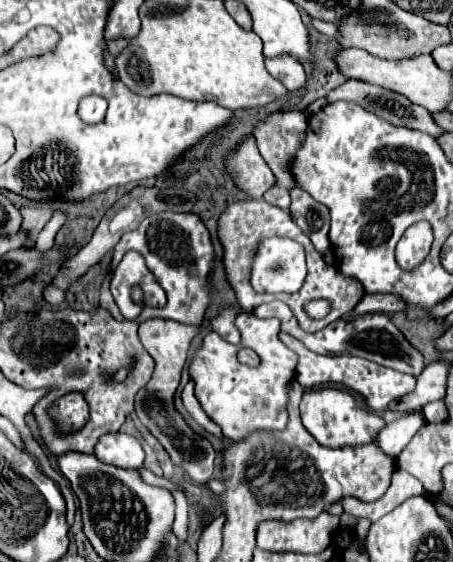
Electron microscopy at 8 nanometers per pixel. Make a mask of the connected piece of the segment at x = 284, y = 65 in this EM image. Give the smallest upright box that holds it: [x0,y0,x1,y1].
[266,57,306,91]

